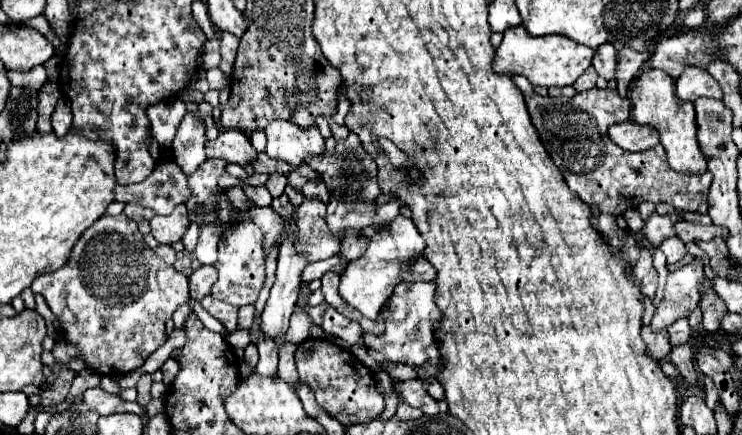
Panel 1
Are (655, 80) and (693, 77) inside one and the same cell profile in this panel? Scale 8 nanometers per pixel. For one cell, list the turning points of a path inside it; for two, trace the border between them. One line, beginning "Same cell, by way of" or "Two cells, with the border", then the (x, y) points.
Two cells, with the border (676, 80), (676, 95), (680, 99), (692, 102), (694, 104)

